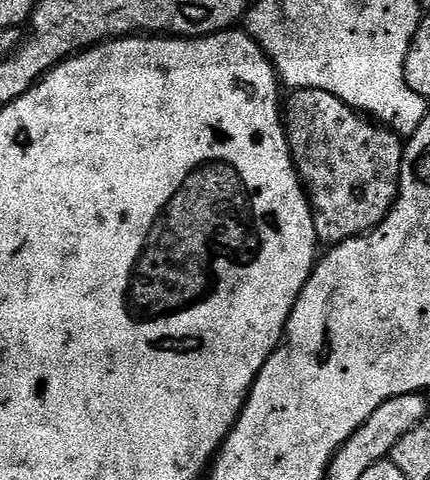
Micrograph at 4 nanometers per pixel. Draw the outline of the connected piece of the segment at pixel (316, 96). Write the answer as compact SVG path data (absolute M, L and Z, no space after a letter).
M296 89L289 96L284 101L286 141L314 211L319 242L333 247L353 237L365 237L385 220L398 199L403 138L328 91Z

